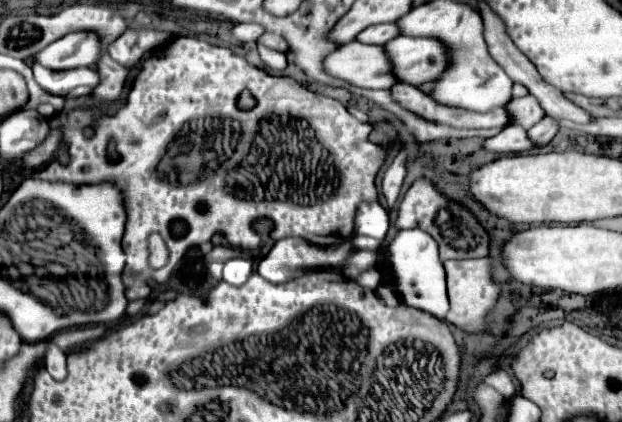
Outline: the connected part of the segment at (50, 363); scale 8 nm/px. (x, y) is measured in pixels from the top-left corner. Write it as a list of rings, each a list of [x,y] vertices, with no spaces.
[[[49,347],[45,357],[45,369],[55,381],[63,381],[67,377],[67,355],[59,347]]]

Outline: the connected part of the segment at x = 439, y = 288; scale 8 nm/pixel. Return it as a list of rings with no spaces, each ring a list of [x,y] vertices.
[[[403,229],[399,231],[387,247],[389,265],[393,273],[393,289],[403,297],[403,301],[411,307],[423,309],[437,319],[445,319],[449,311],[449,299],[445,289],[445,269],[439,259],[439,249],[435,239],[423,229]]]

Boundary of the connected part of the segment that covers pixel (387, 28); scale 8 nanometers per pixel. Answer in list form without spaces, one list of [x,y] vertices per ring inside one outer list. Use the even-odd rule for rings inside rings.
[[[383,23],[383,25],[373,25],[373,27],[367,27],[365,31],[361,31],[357,35],[357,41],[371,43],[371,45],[385,45],[387,41],[391,41],[399,35],[401,35],[401,31],[399,31],[397,23]]]

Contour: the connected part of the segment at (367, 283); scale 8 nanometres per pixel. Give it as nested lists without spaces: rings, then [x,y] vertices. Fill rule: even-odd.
[[[371,269],[371,271],[363,271],[359,277],[357,277],[357,283],[361,287],[367,287],[367,289],[375,289],[379,283],[381,283],[381,275],[379,271]]]

